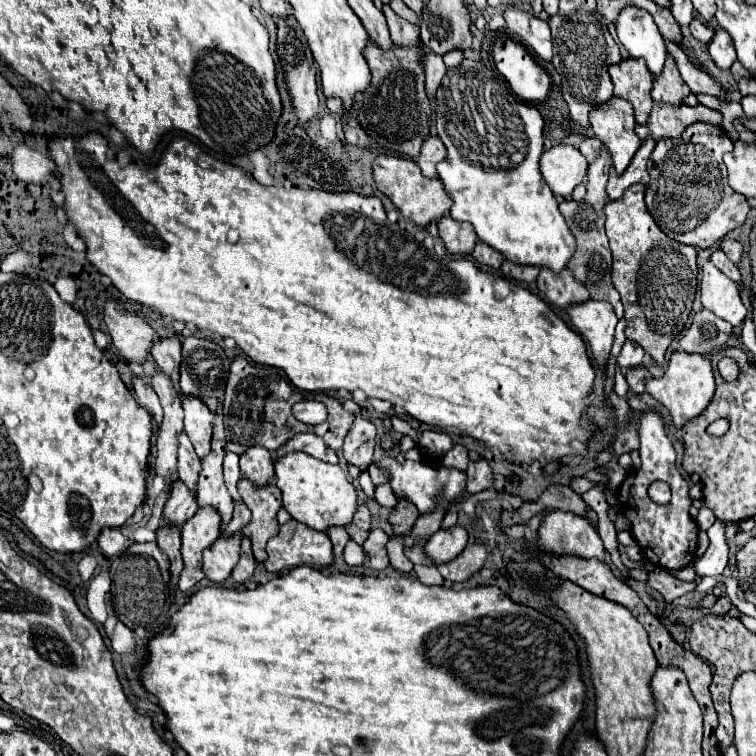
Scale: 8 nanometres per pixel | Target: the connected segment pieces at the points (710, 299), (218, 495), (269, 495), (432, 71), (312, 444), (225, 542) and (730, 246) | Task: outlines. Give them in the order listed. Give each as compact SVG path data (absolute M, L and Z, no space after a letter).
M706 262L702 268L700 300L706 310L714 312L718 318L730 322L732 326L742 326L748 312L736 282L732 282L712 262Z
M222 418L214 420L212 452L202 460L202 472L198 480L198 506L214 506L222 516L222 526L230 522L234 512L234 502L222 480L222 460L226 456L226 440Z
M244 478L240 480L238 490L244 504L252 512L252 520L244 528L244 536L250 538L253 554L258 564L262 564L268 557L265 550L268 540L276 536L280 530L276 514L282 508L282 494L274 484L256 488L252 482L246 482Z
M428 52L428 56L424 58L424 72L426 72L426 94L428 94L428 98L434 98L444 74L446 74L442 56Z
M296 434L292 440L288 440L282 448L278 448L278 456L286 454L286 452L292 452L292 450L302 450L322 462L330 462L330 464L338 464L338 454L328 448L322 438L314 436L314 434Z
M240 536L232 538L218 538L206 552L204 552L204 574L212 582L224 582L230 578L234 566L240 560Z
M724 238L722 244L720 244L720 248L728 254L728 258L730 258L734 264L740 264L740 260L742 260L742 256L744 256L744 246L742 246L740 242L730 240L730 238Z

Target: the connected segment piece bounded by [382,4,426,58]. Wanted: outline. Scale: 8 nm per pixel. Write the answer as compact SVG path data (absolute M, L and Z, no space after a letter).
M386 4L382 8L386 20L388 20L388 28L390 28L390 36L392 36L392 42L396 46L408 46L408 48L418 48L420 50L420 58L426 56L426 48L422 46L422 42L418 40L418 30L420 26L418 24L410 24L406 22L404 18L400 18L398 14L394 14L394 10Z

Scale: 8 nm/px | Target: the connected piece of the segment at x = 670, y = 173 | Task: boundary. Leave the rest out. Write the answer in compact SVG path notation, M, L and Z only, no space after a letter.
M694 122L682 132L680 138L668 138L656 142L656 148L648 162L650 184L646 188L646 206L656 224L662 228L662 232L668 234L668 238L680 244L694 246L696 250L714 248L728 232L744 224L750 206L746 202L746 196L734 192L726 182L726 166L722 162L724 152L730 152L732 148L734 142L726 134L726 130L722 126L712 126L706 122Z

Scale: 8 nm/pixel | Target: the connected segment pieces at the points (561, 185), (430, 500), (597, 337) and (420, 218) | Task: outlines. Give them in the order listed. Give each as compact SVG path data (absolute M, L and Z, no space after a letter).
M558 144L546 150L540 158L540 172L550 190L558 196L570 198L574 186L584 182L588 162L578 148Z
M386 452L380 460L378 466L386 468L390 474L390 486L394 490L394 494L398 498L406 498L408 502L412 502L420 514L430 514L430 510L436 510L438 506L438 498L446 500L446 502L454 502L466 488L466 472L462 470L454 470L454 468L446 468L446 466L432 466L426 462L412 462L412 460L404 460L402 464L396 460L394 452Z
M588 300L586 304L570 306L568 314L572 326L580 332L580 336L592 350L594 362L600 366L600 370L604 370L614 342L614 328L618 324L612 306L608 302Z
M378 156L374 160L374 180L378 190L392 200L392 204L400 210L400 214L422 228L426 228L432 220L440 220L442 216L450 212L452 198L446 194L442 182L426 178L418 170L418 164L412 160L394 158L394 156Z

